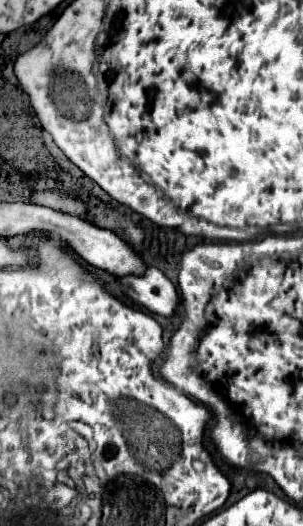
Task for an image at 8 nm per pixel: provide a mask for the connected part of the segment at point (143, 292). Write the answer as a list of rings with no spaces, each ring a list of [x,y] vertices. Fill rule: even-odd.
[[[147,268],[143,276],[125,276],[119,280],[123,292],[153,314],[173,316],[179,306],[175,284],[157,268]]]

